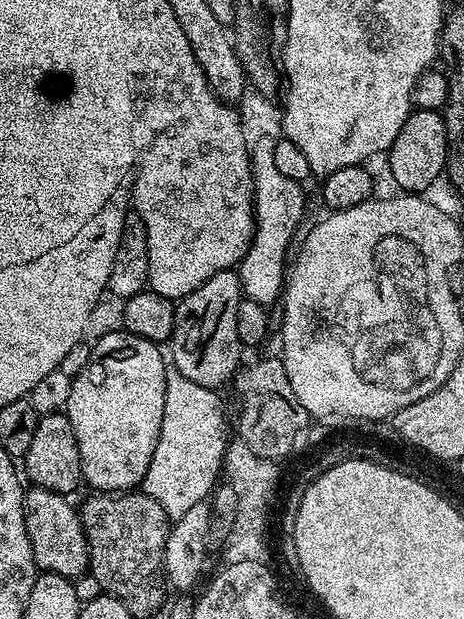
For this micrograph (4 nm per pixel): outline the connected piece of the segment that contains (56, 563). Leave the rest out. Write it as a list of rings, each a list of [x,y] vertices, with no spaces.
[[[39,488],[29,489],[24,495],[24,523],[30,536],[37,571],[79,580],[83,574],[85,577],[89,573],[88,541],[80,523],[79,509],[68,501],[63,494]]]

